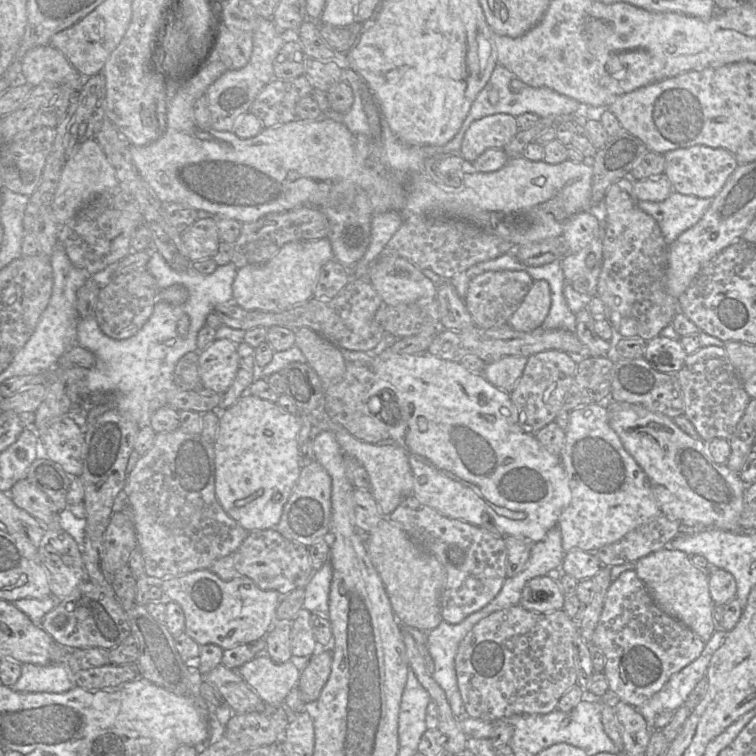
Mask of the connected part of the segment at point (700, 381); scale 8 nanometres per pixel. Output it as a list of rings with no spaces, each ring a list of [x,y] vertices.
[[[716,345],[700,347],[695,353],[687,355],[676,376],[683,391],[684,415],[693,424],[700,439],[704,442],[709,442],[714,438],[728,440],[742,418],[751,398],[745,391],[724,347]]]

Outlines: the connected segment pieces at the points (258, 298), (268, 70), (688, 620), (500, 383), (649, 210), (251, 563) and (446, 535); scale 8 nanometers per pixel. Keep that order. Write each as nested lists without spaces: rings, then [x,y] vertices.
[[[328,238],[288,242],[268,262],[237,269],[232,285],[233,300],[246,310],[286,311],[314,297],[321,268],[332,259],[334,255]]]
[[[257,19],[253,30],[253,49],[249,62],[241,69],[228,69],[206,90],[210,113],[211,128],[218,131],[233,131],[236,120],[250,112],[250,108],[260,91],[272,80],[274,60],[286,41],[286,34],[279,31],[272,19]]]
[[[667,547],[640,558],[635,566],[637,576],[644,583],[655,605],[690,628],[706,643],[715,631],[715,603],[710,596],[708,575],[692,564],[686,553]]]
[[[505,356],[496,362],[486,364],[483,375],[491,384],[510,394],[520,379],[526,363],[527,357]]]
[[[672,192],[662,202],[638,202],[639,208],[658,223],[665,241],[670,246],[684,231],[703,217],[713,199],[698,198]]]
[[[276,528],[249,532],[247,538],[235,552],[216,560],[209,570],[223,581],[229,581],[236,577],[248,577],[260,589],[275,590],[280,594],[287,594],[297,588],[304,589],[315,572],[311,565],[308,548],[300,543],[286,539]]]
[[[412,494],[388,518],[434,555],[445,568],[446,584],[441,595],[443,621],[449,624],[462,622],[470,614],[489,604],[500,592],[507,578],[507,547],[503,536],[444,516],[422,504]]]

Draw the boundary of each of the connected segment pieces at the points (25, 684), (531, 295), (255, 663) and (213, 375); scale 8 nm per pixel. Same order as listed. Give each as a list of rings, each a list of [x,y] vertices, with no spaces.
[[[26,663],[21,665],[21,675],[10,688],[23,693],[64,693],[75,686],[64,663],[52,663],[45,666]]]
[[[534,280],[518,309],[508,320],[514,330],[530,332],[542,326],[551,307],[551,291],[546,280]]]
[[[262,653],[236,671],[266,704],[282,706],[289,692],[298,687],[301,669],[298,662],[276,663]]]
[[[216,339],[199,351],[199,375],[205,389],[224,394],[239,368],[237,344],[228,339]]]

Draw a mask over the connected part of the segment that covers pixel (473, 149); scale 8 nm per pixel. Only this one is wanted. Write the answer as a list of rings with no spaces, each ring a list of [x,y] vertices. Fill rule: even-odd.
[[[498,113],[473,121],[462,140],[460,154],[471,163],[490,148],[505,148],[520,130],[515,116]]]

